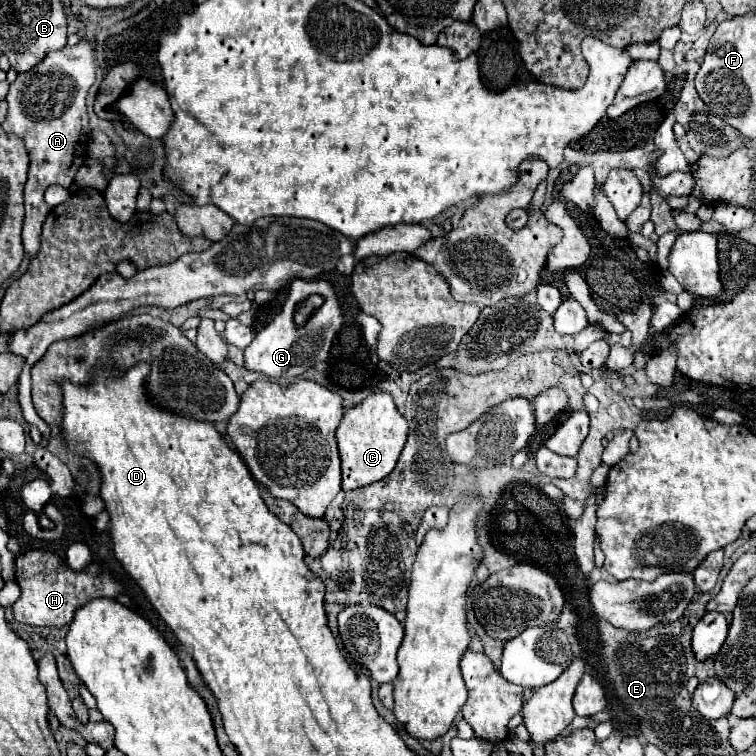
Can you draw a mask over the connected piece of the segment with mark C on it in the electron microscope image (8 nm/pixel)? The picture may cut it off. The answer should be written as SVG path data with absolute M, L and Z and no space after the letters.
M377 392L367 396L357 406L345 410L345 416L335 432L335 438L341 458L343 490L349 492L389 476L407 440L407 420L395 408L391 394Z

